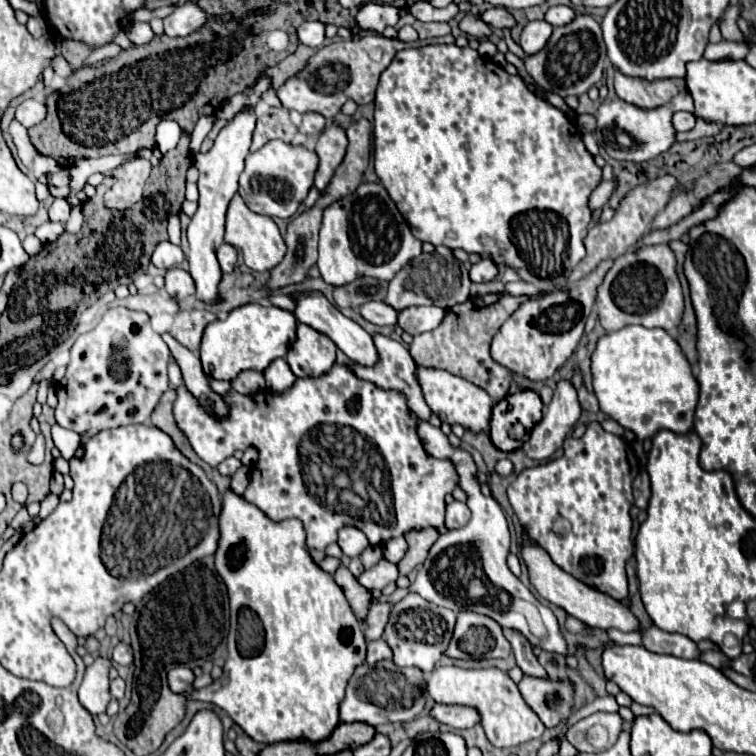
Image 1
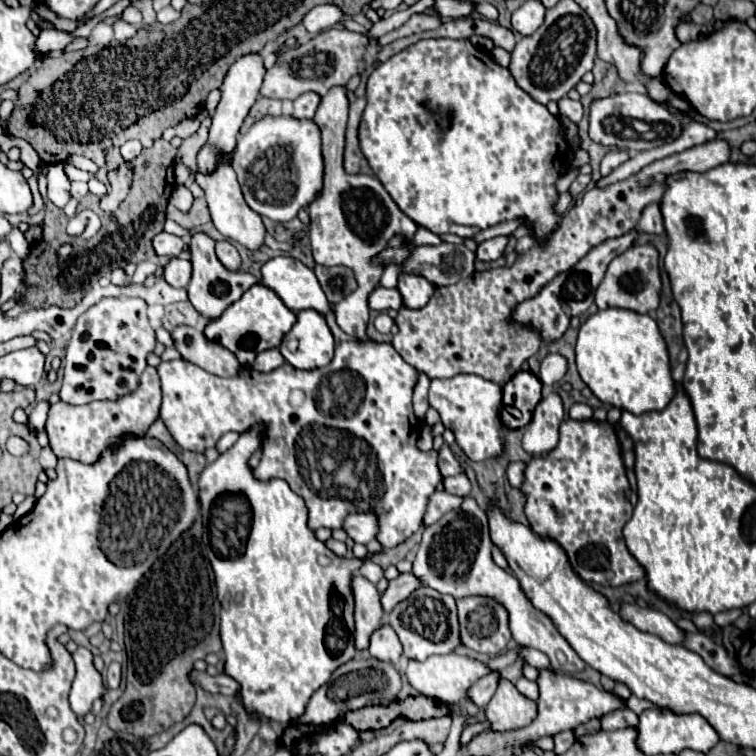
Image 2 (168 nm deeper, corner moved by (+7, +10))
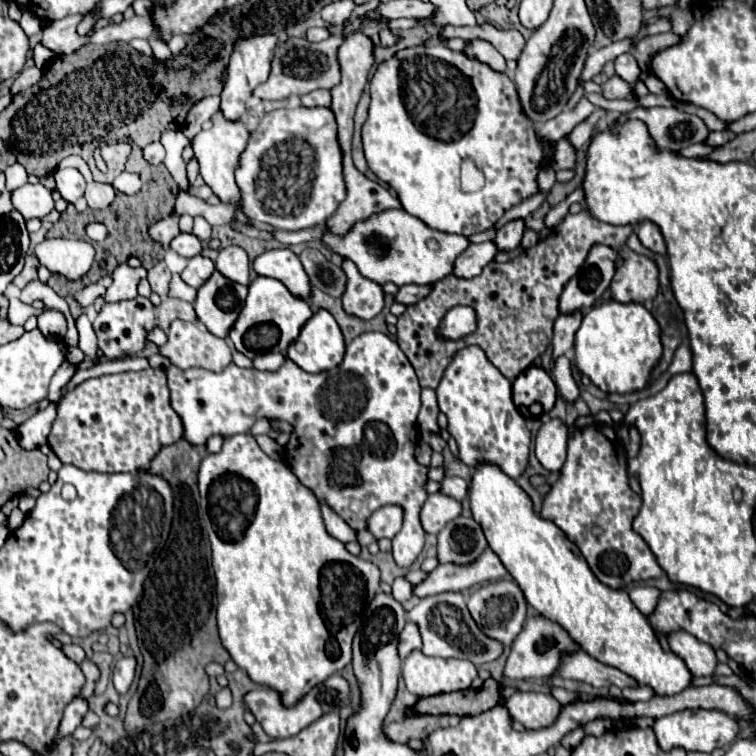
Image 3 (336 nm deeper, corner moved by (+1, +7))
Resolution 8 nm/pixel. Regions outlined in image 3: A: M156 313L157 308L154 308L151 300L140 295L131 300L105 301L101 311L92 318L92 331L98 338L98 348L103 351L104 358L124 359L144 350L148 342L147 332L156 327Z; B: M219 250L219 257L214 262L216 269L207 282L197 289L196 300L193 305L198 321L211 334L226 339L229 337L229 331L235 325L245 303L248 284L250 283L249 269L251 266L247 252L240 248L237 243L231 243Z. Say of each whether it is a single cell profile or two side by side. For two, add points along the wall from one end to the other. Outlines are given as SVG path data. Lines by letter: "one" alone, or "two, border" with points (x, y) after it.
A: one
B: two, border (216, 269), (228, 279), (247, 286)

